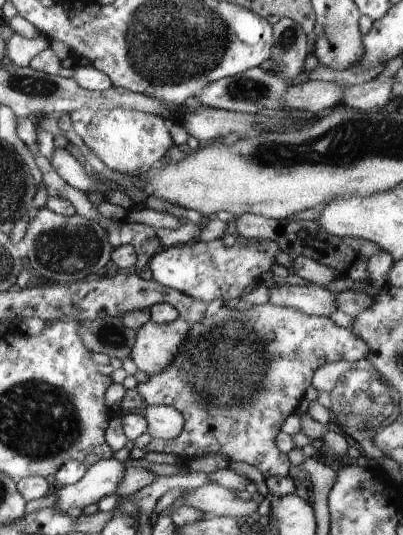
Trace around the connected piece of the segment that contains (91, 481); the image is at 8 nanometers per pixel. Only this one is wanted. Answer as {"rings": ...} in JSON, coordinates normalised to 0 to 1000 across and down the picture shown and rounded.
{"rings":[[[256,858],[233,871],[216,875],[216,884],[186,905],[134,912],[141,923],[146,957],[166,959],[174,948],[218,948],[223,940],[241,940],[268,927],[288,927],[298,905],[308,899],[320,865],[293,858]]]}

